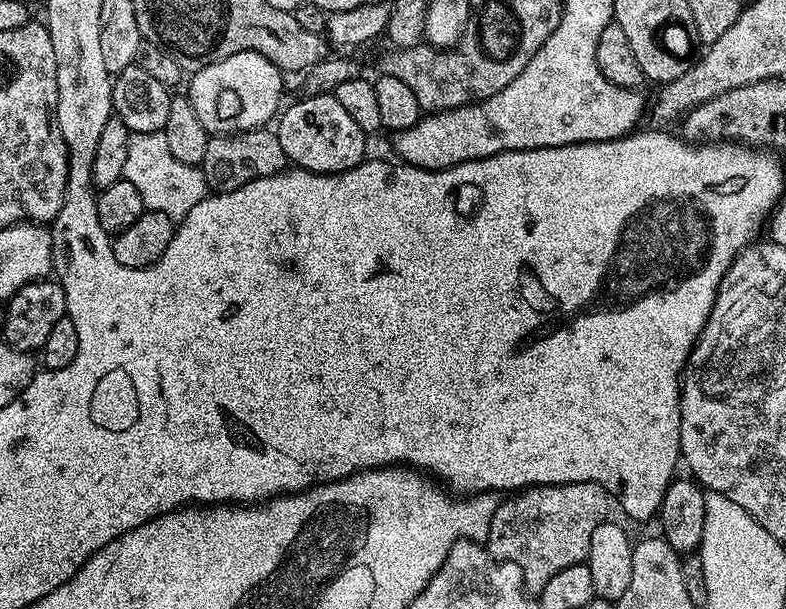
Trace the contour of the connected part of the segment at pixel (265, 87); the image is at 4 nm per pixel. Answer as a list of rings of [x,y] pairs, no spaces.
[[[239,52],[191,73],[186,95],[194,114],[198,114],[198,122],[210,134],[245,132],[265,127],[281,111],[283,78],[281,69],[262,54]]]

